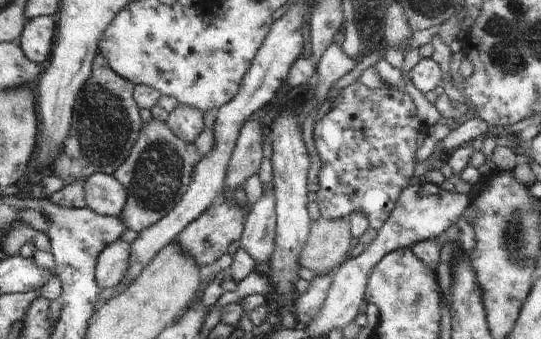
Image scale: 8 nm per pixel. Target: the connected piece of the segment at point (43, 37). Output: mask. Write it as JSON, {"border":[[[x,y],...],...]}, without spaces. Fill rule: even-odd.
{"border":[[[42,16],[27,20],[18,44],[30,61],[37,64],[46,62],[52,49],[55,26],[55,17]]]}

